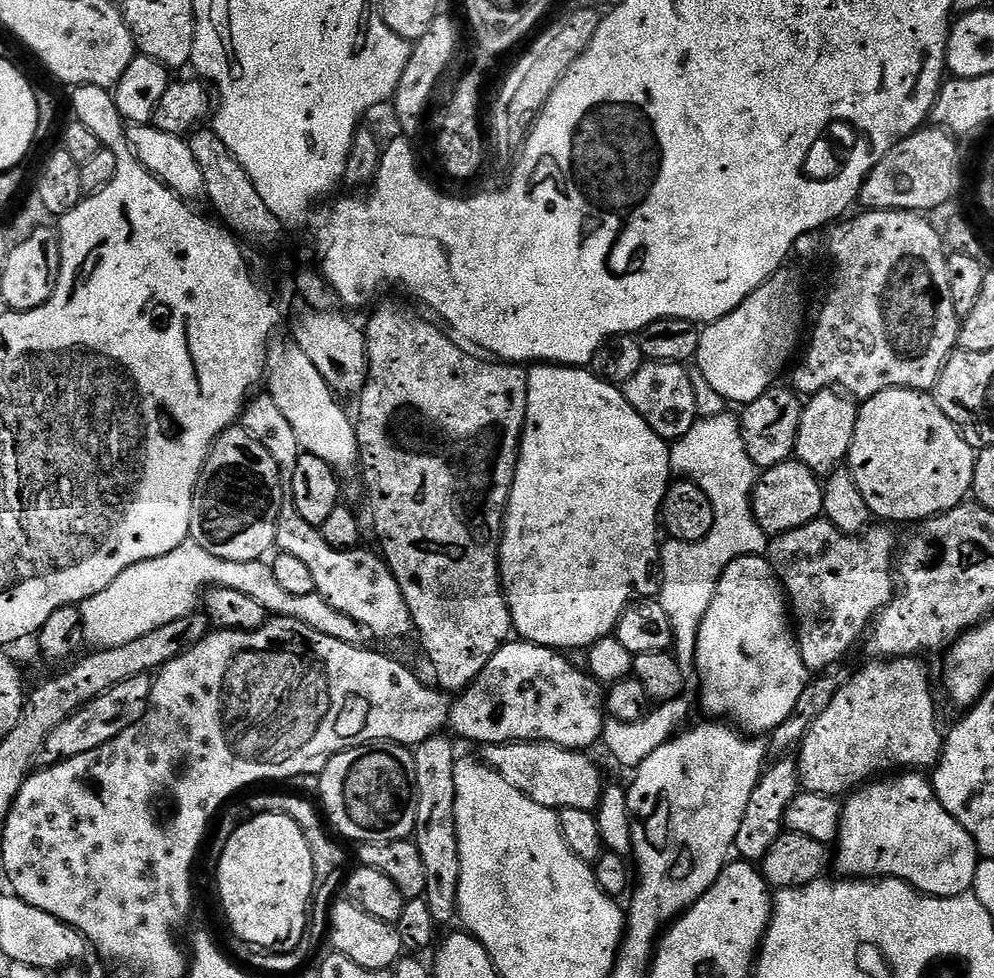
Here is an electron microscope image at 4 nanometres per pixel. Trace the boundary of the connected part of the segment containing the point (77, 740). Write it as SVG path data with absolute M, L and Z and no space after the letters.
M147 672L134 678L126 678L126 682L118 682L111 690L102 693L98 698L86 702L62 726L54 726L50 738L42 746L38 760L41 765L59 764L62 760L78 758L78 754L90 754L106 742L118 738L148 713L148 705L152 703L153 677Z

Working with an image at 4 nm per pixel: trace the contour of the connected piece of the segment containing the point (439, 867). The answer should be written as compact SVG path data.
M448 734L432 736L426 742L415 745L414 778L416 779L416 821L412 836L418 846L418 854L422 854L422 862L426 865L426 890L423 900L430 906L430 918L434 918L437 926L444 926L457 919L456 899L458 898L458 882L460 881L460 855L458 854L458 826L456 825L456 787L454 786L454 770L458 753L452 745L453 737Z

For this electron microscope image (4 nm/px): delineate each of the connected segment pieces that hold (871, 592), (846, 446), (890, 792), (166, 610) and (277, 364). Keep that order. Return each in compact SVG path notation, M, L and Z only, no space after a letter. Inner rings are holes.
M818 519L810 522L806 526L802 526L798 530L790 530L784 532L780 536L771 537L766 553L767 559L771 560L772 568L776 571L776 576L780 579L780 583L784 586L786 599L790 605L790 616L794 621L794 635L796 637L796 645L800 648L802 654L802 662L808 667L809 673L820 674L825 670L831 669L856 643L865 639L866 633L869 631L870 625L876 618L876 613L881 612L885 606L892 601L894 591L894 557L898 552L898 536L891 532L893 529L888 526L872 526L868 531L858 536L847 536L842 530L838 530L829 520Z
M827 388L815 392L804 400L802 422L798 422L795 459L801 460L811 472L821 478L831 476L848 459L848 451L854 442L854 430L858 426L860 409L857 401L843 391Z
M904 770L899 774L889 775L887 778L876 778L871 782L855 789L843 801L842 811L840 814L840 835L838 845L840 844L840 853L835 853L834 860L840 863L840 868L845 877L848 878L891 878L893 880L905 880L912 885L918 892L923 892L926 896L963 896L969 891L974 882L974 874L978 863L978 853L976 844L970 838L958 821L942 806L942 802L936 796L936 791L932 789L932 781L927 775L921 774L916 770Z
M191 538L184 540L182 546L170 550L170 554L162 554L162 558L150 558L122 570L122 574L118 574L106 590L79 605L84 639L89 645L92 643L91 647L96 650L126 646L134 642L134 638L142 638L166 626L166 622L178 622L178 618L186 618L197 611L202 593L211 587L242 590L242 594L250 594L250 598L259 602L272 616L298 618L306 622L306 626L314 626L314 630L330 634L330 638L338 638L347 644L361 643L361 625L331 608L320 596L313 594L297 598L286 594L264 560L226 562L226 558L214 558L210 550L202 550L202 546Z
M294 342L288 344L273 343L268 350L266 369L266 392L274 398L278 410L282 410L294 429L300 443L301 452L314 454L322 458L337 473L345 474L360 463L360 447L356 437L356 425L353 417L343 408L335 392L328 387L326 378L318 374L318 369L306 353Z

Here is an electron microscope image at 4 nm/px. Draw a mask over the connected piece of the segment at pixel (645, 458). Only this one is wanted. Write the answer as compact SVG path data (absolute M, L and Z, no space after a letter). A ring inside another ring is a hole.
M537 362L537 363L535 363L535 364L533 364L533 365L531 365L531 367L529 367L529 368L528 368L528 369L527 369L527 373L528 373L528 409L527 409L527 410L526 410L526 422L525 422L525 423L524 423L524 429L523 429L523 430L522 430L522 434L521 434L521 435L520 435L520 453L519 453L519 454L518 454L518 462L517 462L517 463L516 463L516 473L515 473L515 474L514 474L514 486L513 486L513 487L512 487L512 493L511 493L511 494L510 494L510 502L509 502L509 503L508 503L508 513L507 513L507 514L506 514L506 515L505 515L505 516L504 516L504 535L503 535L503 537L502 537L502 539L501 539L501 542L500 542L500 554L499 554L499 558L500 558L500 583L501 583L501 584L503 584L503 585L504 585L504 597L505 597L505 598L506 598L506 599L507 599L507 600L508 600L508 609L509 609L509 610L510 610L510 614L511 614L511 615L512 615L512 627L513 627L513 629L514 629L514 632L515 632L515 635L516 635L516 636L517 636L517 637L519 637L519 639L521 639L521 640L527 640L527 641L528 641L528 643L529 643L529 644L537 644L537 645L538 645L538 646L542 646L542 647L543 647L543 648L555 648L555 649L557 649L557 650L568 650L568 649L564 649L564 648L581 648L581 650L587 650L587 649L589 649L589 648L591 648L591 647L592 647L592 644L593 644L593 643L594 643L594 642L598 642L598 641L599 641L599 640L601 640L601 639L602 639L602 638L606 638L606 637L607 637L607 636L611 636L611 635L613 635L613 633L615 633L615 631L616 631L616 627L618 627L618 625L619 625L619 624L620 624L620 619L621 619L621 618L622 618L622 614L623 614L623 613L624 613L624 609L625 609L625 608L627 608L627 607L628 607L628 605L629 605L629 604L631 604L631 603L633 603L633 600L634 600L634 597L635 597L635 596L636 596L636 595L637 595L637 594L640 594L640 593L636 593L636 594L635 594L635 592L640 592L640 591L642 591L642 590L643 590L643 588L652 588L652 589L655 589L655 588L656 588L656 587L657 587L657 584L658 584L658 577L659 577L659 576L660 576L660 549L661 549L661 547L662 547L662 544L661 544L661 541L659 541L659 542L658 542L658 541L656 541L656 528L657 528L657 532L658 532L658 525L659 525L659 524L660 524L660 523L661 523L661 519L660 519L660 508L661 508L661 507L662 507L662 506L663 506L663 505L664 505L664 496L665 496L665 494L666 494L666 493L668 493L668 486L669 486L669 484L671 484L671 483L673 483L673 480L674 480L674 473L673 473L673 470L672 470L672 450L671 450L671 447L670 447L670 444L669 444L669 441L666 441L666 440L663 440L663 439L662 439L662 437L660 437L660 436L659 436L659 435L658 435L658 434L654 434L654 430L650 430L650 426L646 426L646 422L645 422L645 421L644 421L644 419L643 419L643 418L642 418L642 414L638 414L638 410L634 410L634 406L630 406L630 402L626 402L626 398L625 398L625 397L624 397L624 393L623 393L623 391L621 391L621 389L620 389L620 388L619 388L619 387L617 387L617 385L614 385L614 384L610 384L610 383L608 383L608 381L606 381L606 380L602 380L602 379L600 379L600 377L599 377L599 376L597 376L597 375L596 375L596 373L595 373L595 372L593 372L593 371L591 371L591 370L589 370L589 369L588 369L588 368L587 368L587 367L584 367L584 366L569 366L569 365L567 365L567 364L541 364L541 363L539 363L539 362Z

